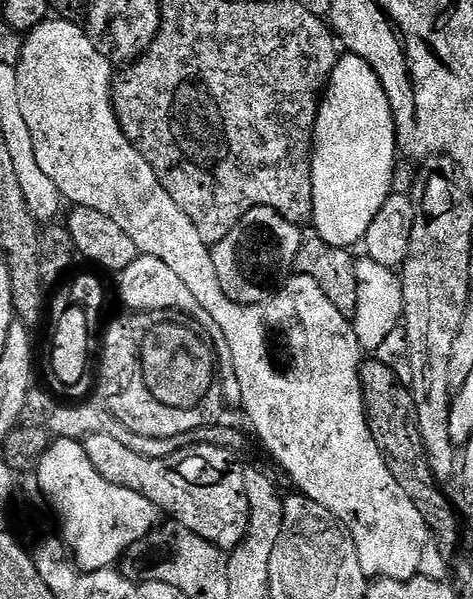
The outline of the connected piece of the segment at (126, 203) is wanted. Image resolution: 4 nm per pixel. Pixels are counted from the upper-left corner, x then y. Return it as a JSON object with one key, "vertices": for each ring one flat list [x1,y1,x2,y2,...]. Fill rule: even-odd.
{"vertices":[[50,18,31,29,24,37,24,42,25,49,21,55,21,63,16,65,17,77,19,78,19,110,23,110,23,118,27,121,27,128,31,130,31,138,35,142,35,158,39,158,39,168,43,170,43,174,47,174,47,178,51,178,51,182,55,182,55,186,61,191,62,197,68,203,70,200,73,206,77,208,90,208,91,210,99,210,99,214,107,214,107,218,111,218,115,222,115,226,119,226,119,230,123,230,125,239,130,240,138,253,155,256,163,262,167,262,167,266,171,266,171,270,175,270,175,274,179,274,179,278,183,278,183,282,195,294,199,306,203,306,203,310,207,310,207,314,211,314,211,318,215,318,215,322,219,322,219,326,223,330,223,340,227,342,227,346,231,350,231,362,235,366,235,378,239,378,240,407,245,408,250,422,253,423,254,430,257,431,258,438,269,447,274,462,293,479,293,484,297,487,294,489,300,495,319,502,319,506,331,510,331,514,335,514,335,518,345,525,346,532,353,537,355,542,355,550,359,554,359,566,363,566,365,577,383,580,410,580,412,576,418,575,419,557,423,554,423,550,430,547,431,544,429,527,427,522,423,522,423,514,419,514,419,506,415,506,415,502,409,497,407,490,403,490,403,486,399,486,395,474,391,474,389,462,379,450,379,446,369,429,369,417,365,410,365,395,361,389,363,353,359,338,353,329,352,319,339,310,335,310,331,298,327,298,327,294,323,294,323,290,319,290,319,282,315,282,315,278,300,274,290,275,289,279,273,293,273,297,263,304,240,304,231,298,227,298,227,294,223,294,223,286,219,286,219,274,215,274,215,262,210,245,205,243,204,238,201,237,195,226,195,222,191,222,191,218,187,218,187,214,177,205,175,198,171,198,171,194,167,194,167,190,161,184,161,179,155,174,155,170,149,165,147,158,143,158,141,151,126,138,124,130,121,129,121,123,113,109,114,65,103,54,99,54,99,50,95,50,88,31,80,23],[281,336,301,336,301,340,297,340,297,344,293,344,293,348,289,348,289,344,285,344,285,348,281,348]]}

